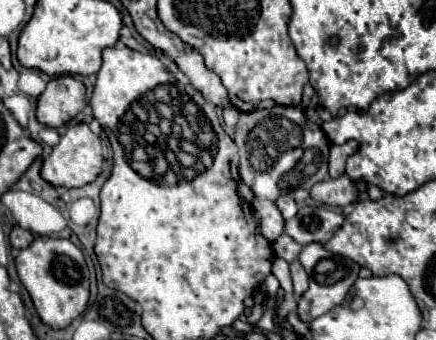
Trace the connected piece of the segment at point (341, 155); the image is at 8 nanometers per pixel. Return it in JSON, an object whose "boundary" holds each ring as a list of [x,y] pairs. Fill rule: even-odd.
{"boundary":[[[346,141],[344,145],[332,145],[330,147],[330,177],[340,177],[344,173],[346,159],[358,151],[356,141]]]}

